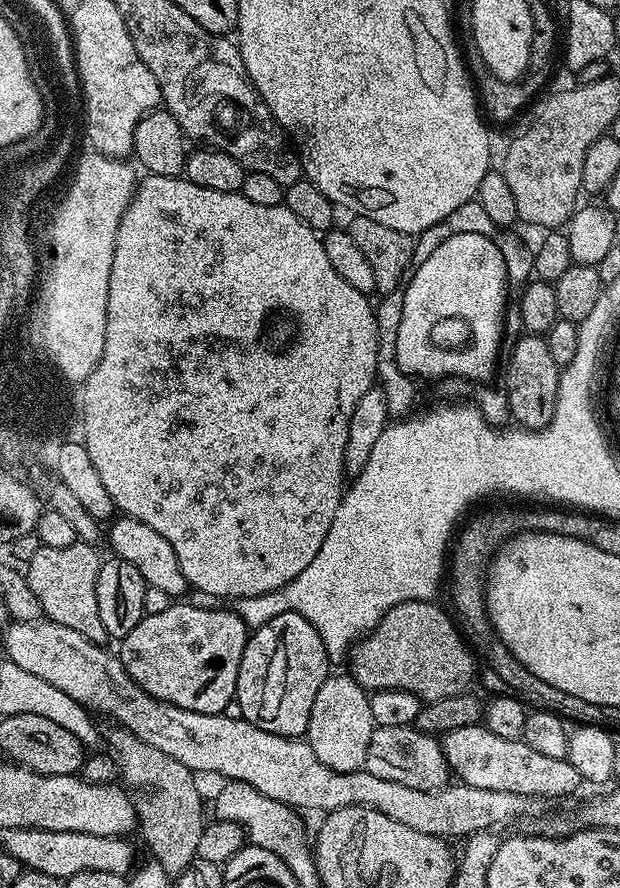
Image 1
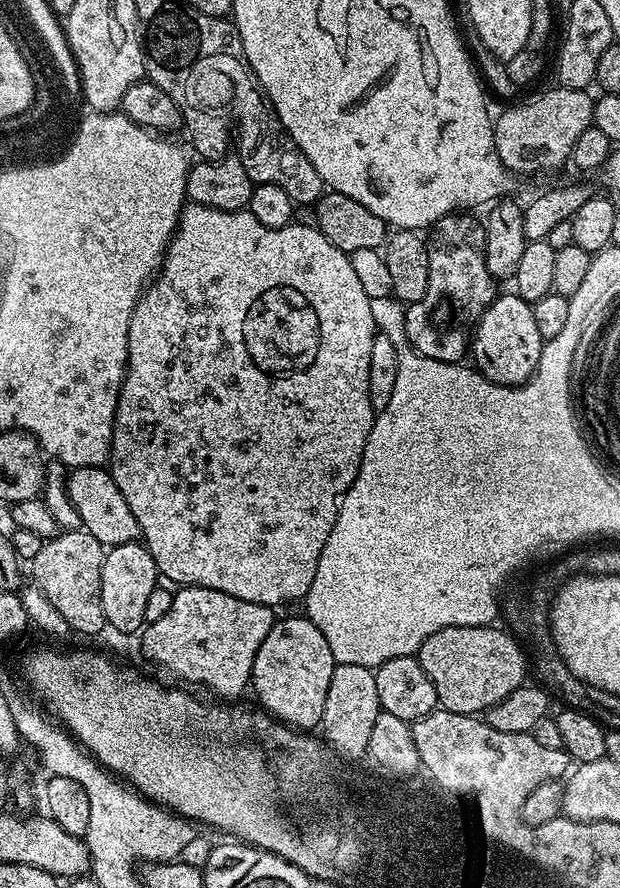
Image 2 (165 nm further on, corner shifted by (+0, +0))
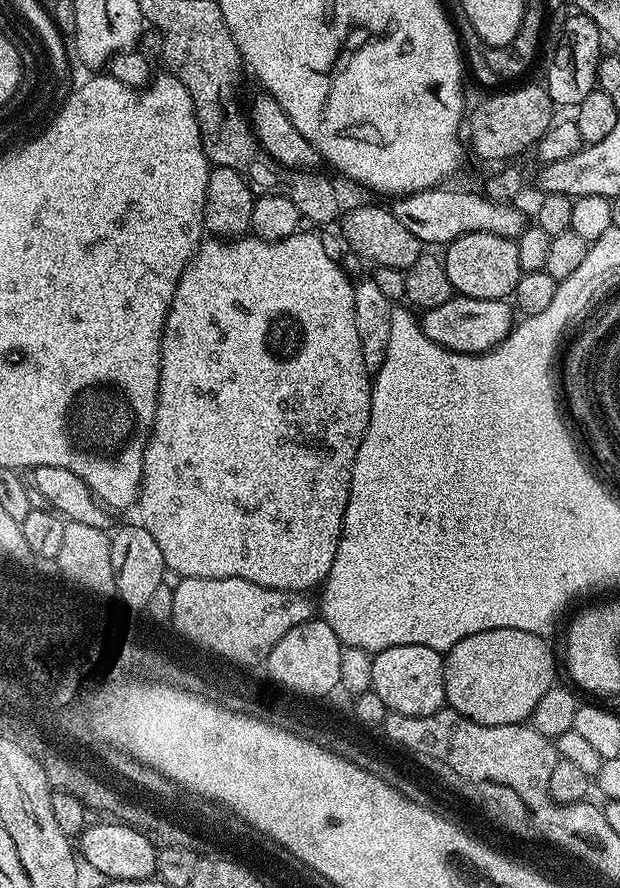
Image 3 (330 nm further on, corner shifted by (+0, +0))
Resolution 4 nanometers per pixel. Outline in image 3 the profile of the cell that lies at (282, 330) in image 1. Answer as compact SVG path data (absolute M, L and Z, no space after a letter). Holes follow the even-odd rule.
M298 230L290 238L281 240L260 240L251 234L243 238L208 238L196 250L196 255L186 266L178 286L174 290L174 298L170 302L168 317L164 323L164 337L160 347L160 381L158 382L158 402L156 417L152 427L152 435L144 445L144 477L140 483L139 523L150 530L154 542L158 542L158 550L162 550L164 567L169 573L177 572L177 577L197 576L198 578L242 578L246 582L254 582L258 586L266 586L274 590L307 593L308 588L323 585L330 574L330 566L334 562L334 554L338 550L340 535L344 529L344 515L350 494L350 482L354 470L354 458L358 458L358 446L362 446L362 438L366 434L366 426L370 422L370 406L372 405L372 382L366 362L362 362L362 342L358 338L358 329L354 327L354 284L348 281L340 264L328 253L328 248L312 232Z

